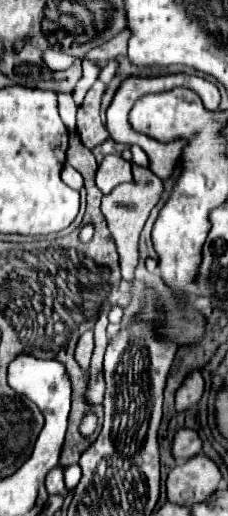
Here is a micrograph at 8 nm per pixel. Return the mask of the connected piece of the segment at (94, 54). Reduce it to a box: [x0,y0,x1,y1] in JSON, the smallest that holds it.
[86,32,130,62]

